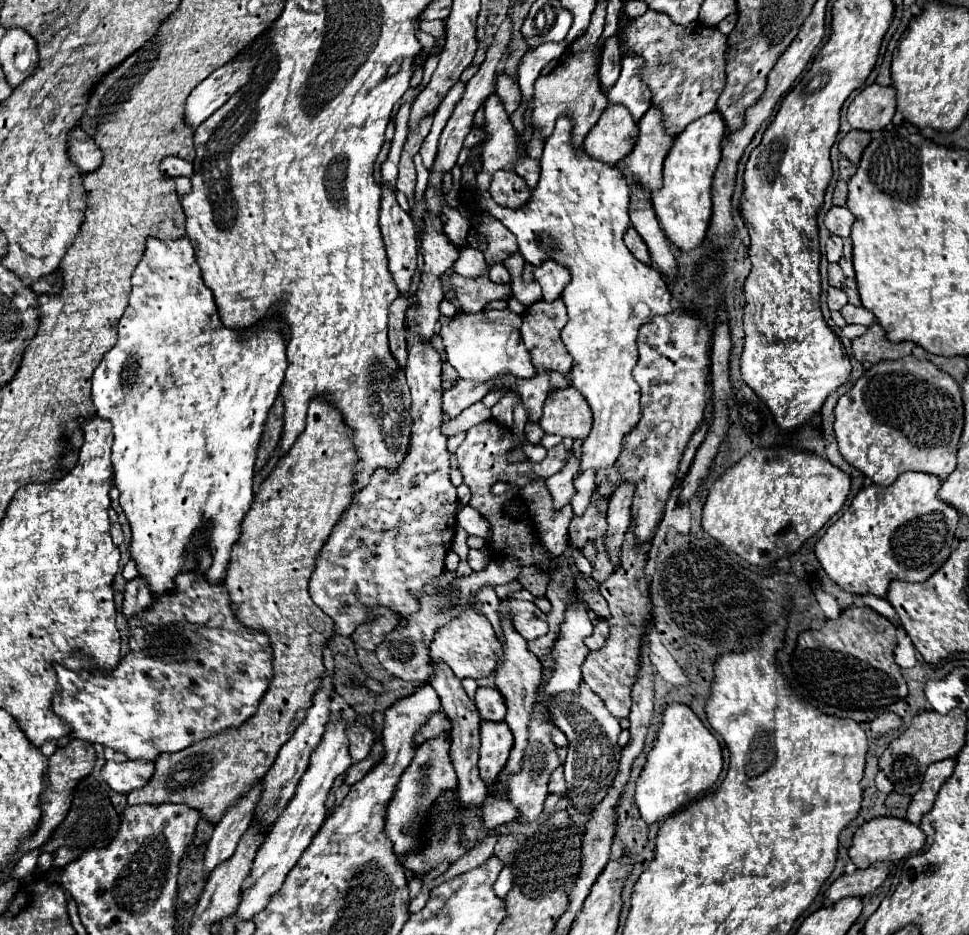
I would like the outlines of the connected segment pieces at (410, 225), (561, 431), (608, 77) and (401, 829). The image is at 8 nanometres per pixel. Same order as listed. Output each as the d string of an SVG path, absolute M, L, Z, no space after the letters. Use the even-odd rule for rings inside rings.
M382 187L380 227L382 227L394 283L400 295L414 295L410 293L410 283L416 271L416 257L418 257L414 221L408 213L404 213L398 207L394 191L390 191L388 187Z
M572 385L552 391L544 403L540 427L550 435L586 439L592 427L592 411L588 401Z
M612 35L610 39L606 39L604 47L602 47L602 65L600 65L600 85L604 91L608 91L618 75L620 75L620 39L616 35Z
M448 731L434 739L428 739L416 749L412 763L402 775L402 783L398 785L398 791L394 799L390 801L388 817L386 817L386 831L388 831L390 841L394 843L394 851L398 857L422 851L424 845L420 843L418 829L422 829L422 821L426 819L428 807L434 803L438 795L444 795L446 789L456 789L456 787L458 787L458 777L450 759L450 731Z

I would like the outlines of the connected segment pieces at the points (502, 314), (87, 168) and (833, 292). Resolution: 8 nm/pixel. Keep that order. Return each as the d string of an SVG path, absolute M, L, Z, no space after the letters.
M488 309L482 313L458 311L450 323L442 325L440 335L448 353L448 363L458 371L460 379L490 381L494 375L508 371L518 377L534 377L536 369L530 359L530 351L520 339L520 325L516 313L506 309Z
M76 127L70 133L70 159L84 173L92 173L102 165L102 151L96 143L90 141L90 137L86 137L86 133L82 129Z
M830 287L830 289L828 289L828 299L826 299L826 303L828 303L830 311L840 311L840 309L848 303L848 299L846 299L846 293L844 293L842 289Z

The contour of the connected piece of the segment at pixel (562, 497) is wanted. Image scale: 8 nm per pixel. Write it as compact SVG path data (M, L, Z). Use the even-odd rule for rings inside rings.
M572 457L572 459L568 459L568 463L566 463L566 467L564 467L562 473L552 475L552 477L546 481L548 491L550 491L552 499L554 499L554 507L556 507L556 509L568 505L570 497L572 497L574 491L576 491L574 485L572 485L572 479L574 479L574 473L576 473L576 467L580 467L580 463L576 461L576 457Z

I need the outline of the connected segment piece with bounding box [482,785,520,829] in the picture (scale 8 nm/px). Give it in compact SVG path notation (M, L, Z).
M490 785L490 795L486 797L486 803L482 805L482 815L484 815L484 823L490 829L496 829L498 825L510 823L514 819L518 819L518 807L514 807L510 801L506 801L504 797L496 797L494 789L496 785Z

